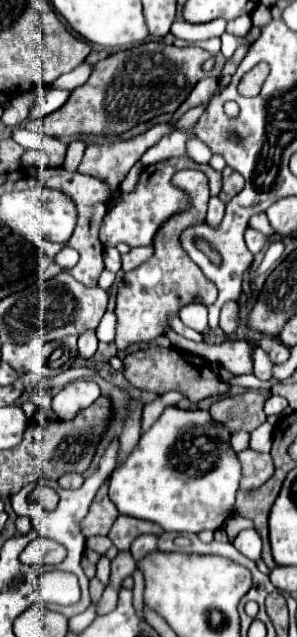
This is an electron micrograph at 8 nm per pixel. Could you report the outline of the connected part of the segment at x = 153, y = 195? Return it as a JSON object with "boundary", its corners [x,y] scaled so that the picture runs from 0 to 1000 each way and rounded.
{"boundary":[[[579,246],[559,253],[539,253],[525,259],[485,262],[465,294],[451,303],[418,303],[411,316],[397,319],[397,325],[384,325],[364,341],[350,344],[350,353],[337,359],[337,378],[357,388],[384,388],[397,381],[431,381],[438,388],[465,388],[465,385],[512,385],[512,375],[525,369],[525,363],[539,359],[539,353],[579,341],[586,334],[599,334],[606,328],[620,328],[620,303],[606,297],[579,297],[579,275],[599,265],[673,265],[704,281],[707,305],[734,306],[747,297],[747,275],[734,268],[721,268],[707,259],[667,259],[633,246]]]}

